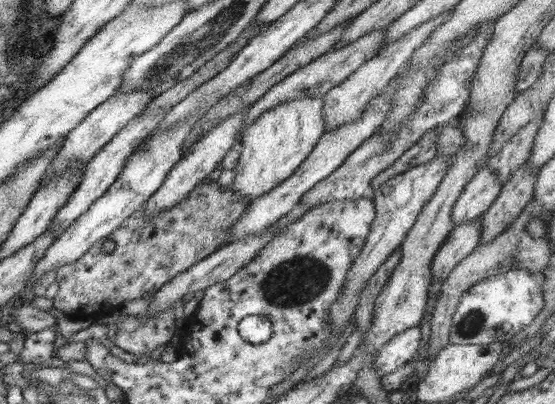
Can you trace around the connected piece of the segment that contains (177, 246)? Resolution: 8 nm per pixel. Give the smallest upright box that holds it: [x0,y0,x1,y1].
[54,178,252,313]

